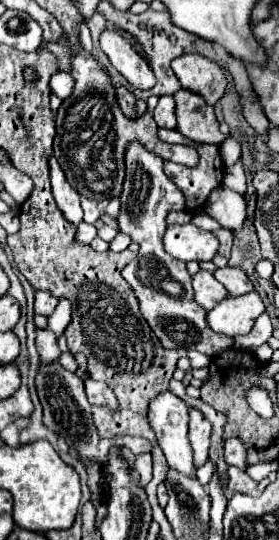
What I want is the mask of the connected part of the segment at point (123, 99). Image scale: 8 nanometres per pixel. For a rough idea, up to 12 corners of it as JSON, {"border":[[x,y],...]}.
{"border":[[116,87],[122,113],[128,119],[138,119],[136,97],[124,87]]}

